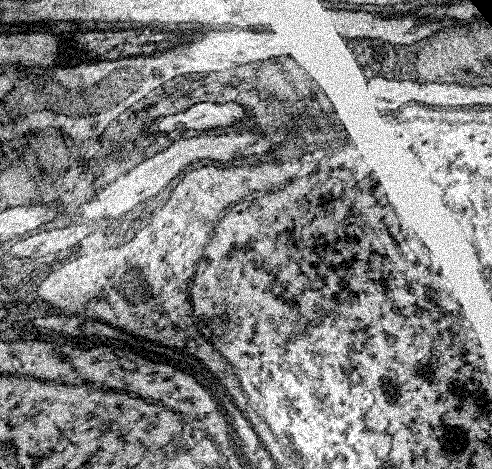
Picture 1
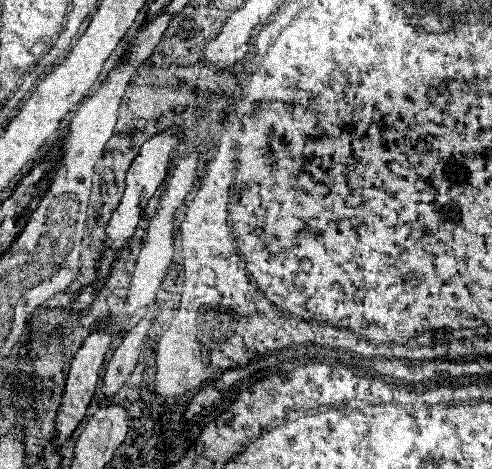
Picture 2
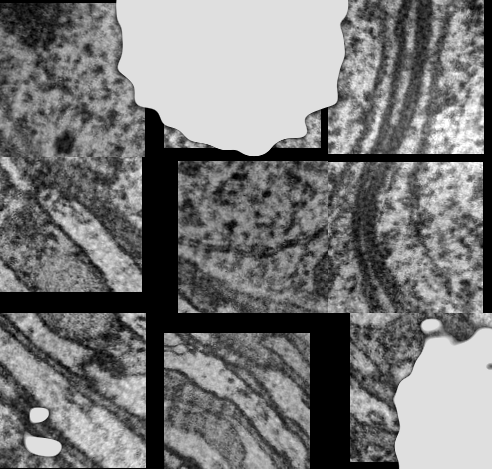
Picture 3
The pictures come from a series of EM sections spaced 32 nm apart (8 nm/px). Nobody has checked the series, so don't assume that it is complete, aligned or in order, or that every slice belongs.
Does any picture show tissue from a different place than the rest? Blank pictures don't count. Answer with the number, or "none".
none

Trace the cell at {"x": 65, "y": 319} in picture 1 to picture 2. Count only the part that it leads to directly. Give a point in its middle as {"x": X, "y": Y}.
{"x": 209, "y": 396}

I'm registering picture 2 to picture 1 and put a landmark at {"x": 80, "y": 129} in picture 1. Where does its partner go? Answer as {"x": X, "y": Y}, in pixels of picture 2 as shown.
{"x": 59, "y": 281}

